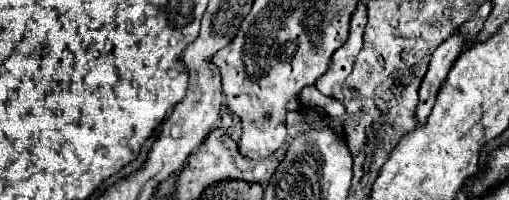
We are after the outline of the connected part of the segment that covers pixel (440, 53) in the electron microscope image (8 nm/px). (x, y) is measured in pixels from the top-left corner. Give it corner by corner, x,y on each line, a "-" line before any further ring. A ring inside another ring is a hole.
454,31
434,53
432,53
432,59
430,59
430,67
428,67
428,73
420,85
420,103
418,103
418,109
416,109
416,119
418,123
426,123
432,107
434,107
434,101
436,101
436,95
452,67
452,63
458,59
460,51
464,49
466,45
466,39

